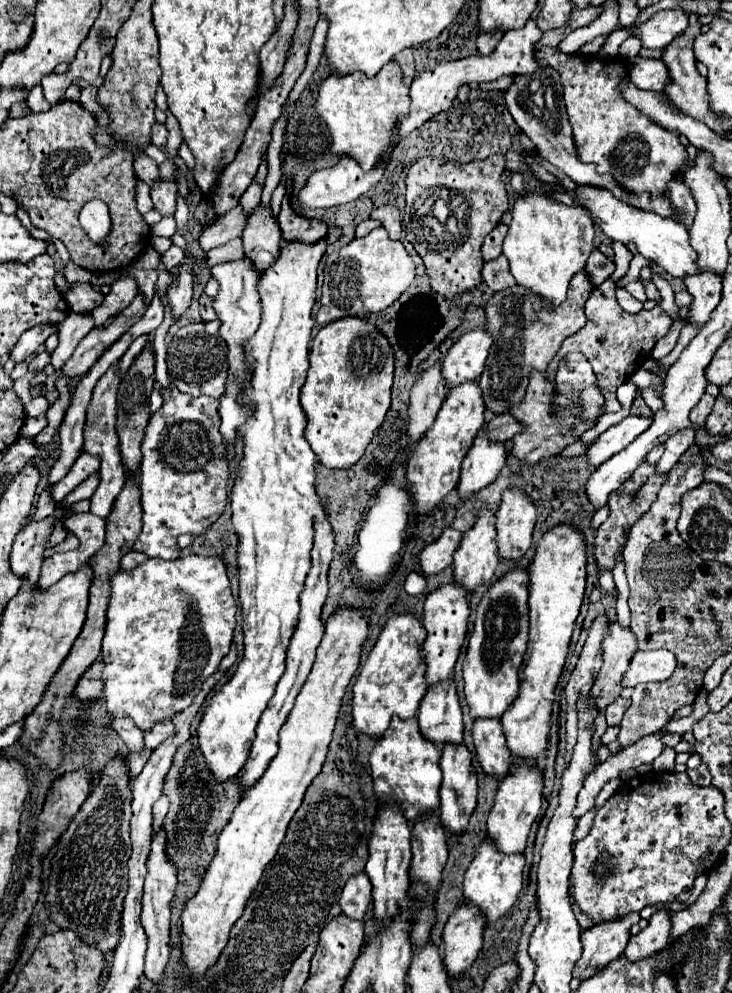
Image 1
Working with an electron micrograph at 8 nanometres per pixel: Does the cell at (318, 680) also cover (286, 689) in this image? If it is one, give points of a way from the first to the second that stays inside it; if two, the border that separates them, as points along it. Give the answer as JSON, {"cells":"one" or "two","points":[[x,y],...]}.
{"cells":"two","points":[[278,743],[279,731],[287,720],[289,713],[291,713],[297,695],[303,688],[313,668],[316,650],[324,635],[324,626]]}

